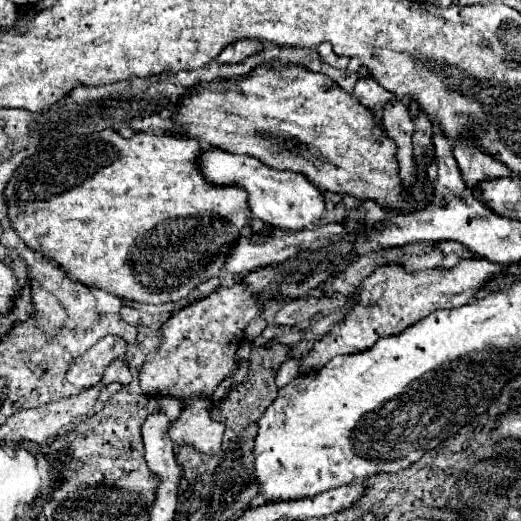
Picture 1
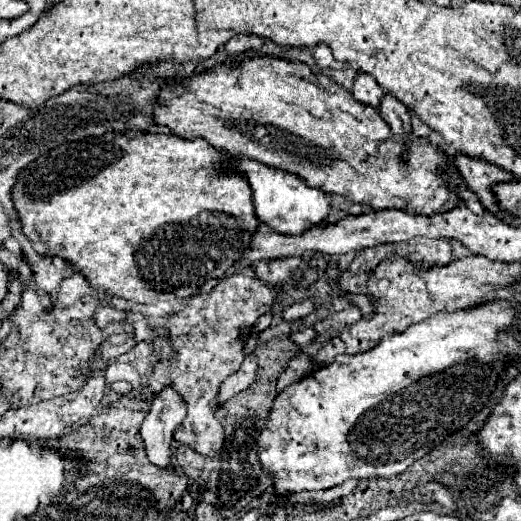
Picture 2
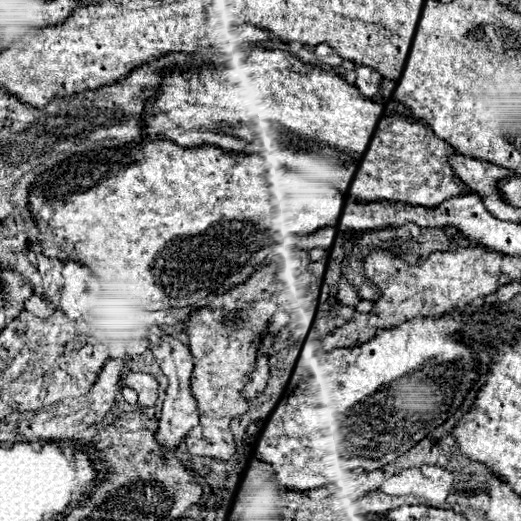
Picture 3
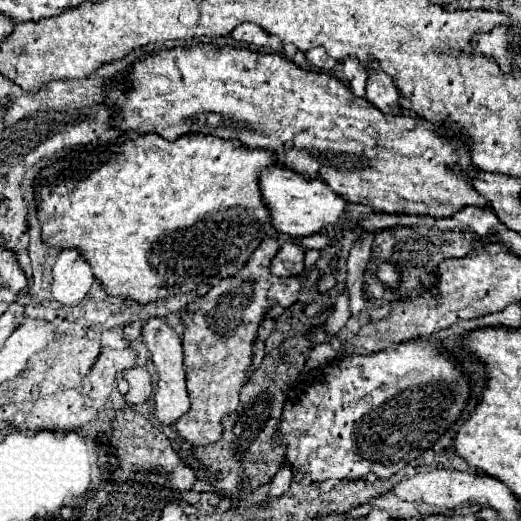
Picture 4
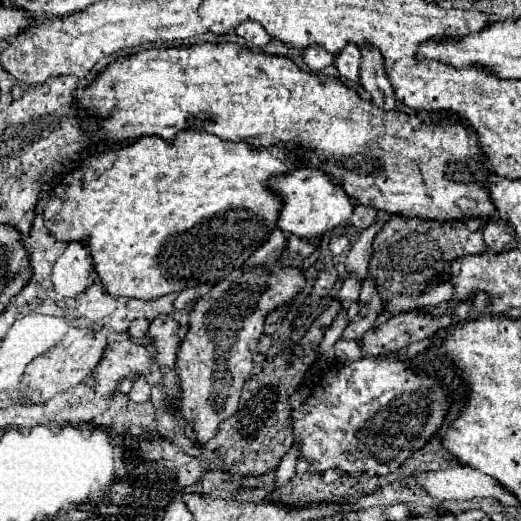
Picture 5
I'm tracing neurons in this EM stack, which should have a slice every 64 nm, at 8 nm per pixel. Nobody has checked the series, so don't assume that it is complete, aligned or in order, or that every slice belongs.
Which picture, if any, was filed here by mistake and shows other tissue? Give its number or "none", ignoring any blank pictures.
none

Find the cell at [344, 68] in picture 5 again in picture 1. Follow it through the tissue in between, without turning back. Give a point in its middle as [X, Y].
[367, 90]

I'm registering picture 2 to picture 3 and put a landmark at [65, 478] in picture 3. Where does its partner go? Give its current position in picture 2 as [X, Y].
[60, 471]

